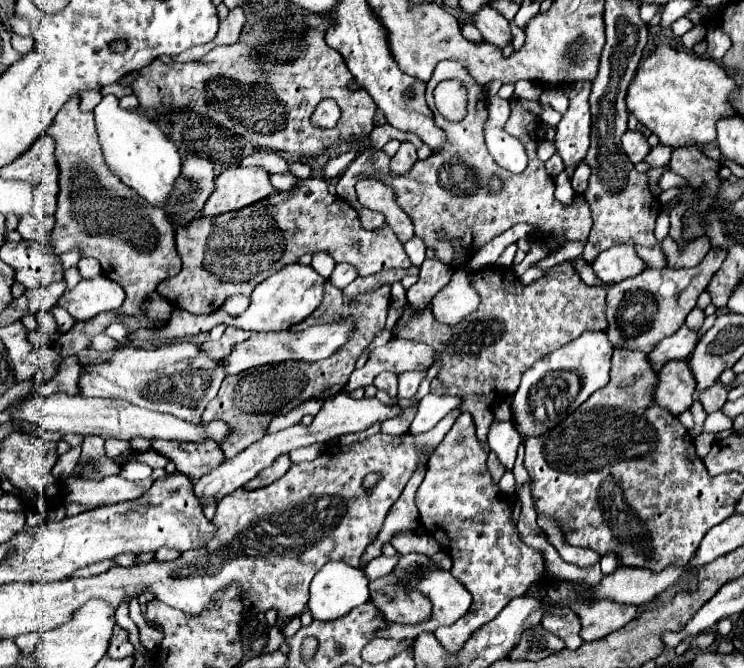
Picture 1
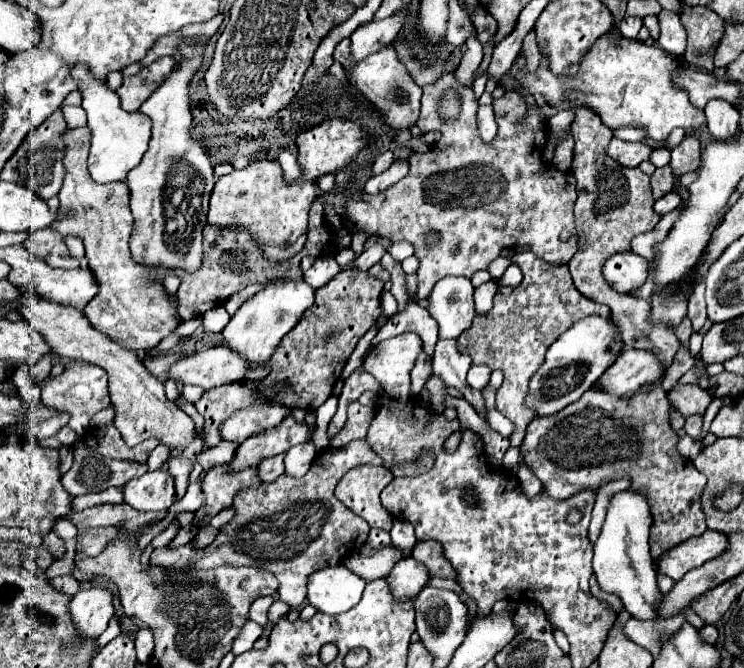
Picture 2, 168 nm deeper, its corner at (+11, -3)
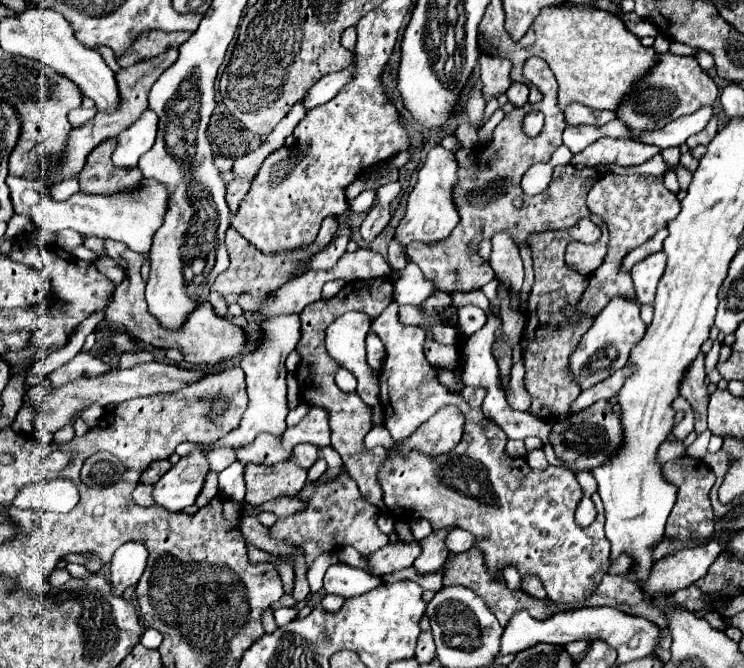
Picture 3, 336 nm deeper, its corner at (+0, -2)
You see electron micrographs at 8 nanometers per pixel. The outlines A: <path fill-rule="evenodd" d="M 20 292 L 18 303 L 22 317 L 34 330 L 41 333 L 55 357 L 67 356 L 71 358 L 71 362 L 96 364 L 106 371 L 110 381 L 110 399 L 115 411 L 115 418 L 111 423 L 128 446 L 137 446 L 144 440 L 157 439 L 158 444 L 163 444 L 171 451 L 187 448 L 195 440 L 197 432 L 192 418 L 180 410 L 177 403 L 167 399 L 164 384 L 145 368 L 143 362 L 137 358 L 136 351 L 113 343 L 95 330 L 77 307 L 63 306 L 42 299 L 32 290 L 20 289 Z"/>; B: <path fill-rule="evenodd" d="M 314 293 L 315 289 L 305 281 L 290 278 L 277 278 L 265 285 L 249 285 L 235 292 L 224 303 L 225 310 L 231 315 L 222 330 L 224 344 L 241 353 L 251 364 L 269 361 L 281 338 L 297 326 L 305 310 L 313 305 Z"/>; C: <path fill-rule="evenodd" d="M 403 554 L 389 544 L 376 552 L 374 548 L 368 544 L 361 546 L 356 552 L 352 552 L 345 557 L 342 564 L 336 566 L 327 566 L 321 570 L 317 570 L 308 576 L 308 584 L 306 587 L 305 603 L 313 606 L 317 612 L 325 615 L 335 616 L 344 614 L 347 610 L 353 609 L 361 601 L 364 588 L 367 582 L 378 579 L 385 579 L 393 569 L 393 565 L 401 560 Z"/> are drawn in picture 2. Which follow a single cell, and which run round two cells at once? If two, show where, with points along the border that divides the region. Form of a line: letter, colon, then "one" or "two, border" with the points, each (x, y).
A: one
B: two, border (262, 285), (247, 299), (232, 315)
C: two, border (342, 564), (359, 574), (366, 582)

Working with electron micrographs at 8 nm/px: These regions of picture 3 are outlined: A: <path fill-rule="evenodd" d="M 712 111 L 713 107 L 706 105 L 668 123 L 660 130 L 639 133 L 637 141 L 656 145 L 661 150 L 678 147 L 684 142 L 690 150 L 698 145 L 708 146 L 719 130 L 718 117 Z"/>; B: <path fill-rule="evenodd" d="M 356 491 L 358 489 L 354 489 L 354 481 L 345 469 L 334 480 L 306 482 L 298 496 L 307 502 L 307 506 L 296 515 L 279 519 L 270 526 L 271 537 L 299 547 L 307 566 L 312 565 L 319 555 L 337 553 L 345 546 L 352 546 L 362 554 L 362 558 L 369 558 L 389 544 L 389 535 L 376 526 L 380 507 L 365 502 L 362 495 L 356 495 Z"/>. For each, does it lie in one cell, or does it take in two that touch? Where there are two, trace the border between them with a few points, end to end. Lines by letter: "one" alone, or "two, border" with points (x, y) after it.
A: two, border (712, 114), (706, 124), (698, 132), (692, 134), (685, 142)
B: one

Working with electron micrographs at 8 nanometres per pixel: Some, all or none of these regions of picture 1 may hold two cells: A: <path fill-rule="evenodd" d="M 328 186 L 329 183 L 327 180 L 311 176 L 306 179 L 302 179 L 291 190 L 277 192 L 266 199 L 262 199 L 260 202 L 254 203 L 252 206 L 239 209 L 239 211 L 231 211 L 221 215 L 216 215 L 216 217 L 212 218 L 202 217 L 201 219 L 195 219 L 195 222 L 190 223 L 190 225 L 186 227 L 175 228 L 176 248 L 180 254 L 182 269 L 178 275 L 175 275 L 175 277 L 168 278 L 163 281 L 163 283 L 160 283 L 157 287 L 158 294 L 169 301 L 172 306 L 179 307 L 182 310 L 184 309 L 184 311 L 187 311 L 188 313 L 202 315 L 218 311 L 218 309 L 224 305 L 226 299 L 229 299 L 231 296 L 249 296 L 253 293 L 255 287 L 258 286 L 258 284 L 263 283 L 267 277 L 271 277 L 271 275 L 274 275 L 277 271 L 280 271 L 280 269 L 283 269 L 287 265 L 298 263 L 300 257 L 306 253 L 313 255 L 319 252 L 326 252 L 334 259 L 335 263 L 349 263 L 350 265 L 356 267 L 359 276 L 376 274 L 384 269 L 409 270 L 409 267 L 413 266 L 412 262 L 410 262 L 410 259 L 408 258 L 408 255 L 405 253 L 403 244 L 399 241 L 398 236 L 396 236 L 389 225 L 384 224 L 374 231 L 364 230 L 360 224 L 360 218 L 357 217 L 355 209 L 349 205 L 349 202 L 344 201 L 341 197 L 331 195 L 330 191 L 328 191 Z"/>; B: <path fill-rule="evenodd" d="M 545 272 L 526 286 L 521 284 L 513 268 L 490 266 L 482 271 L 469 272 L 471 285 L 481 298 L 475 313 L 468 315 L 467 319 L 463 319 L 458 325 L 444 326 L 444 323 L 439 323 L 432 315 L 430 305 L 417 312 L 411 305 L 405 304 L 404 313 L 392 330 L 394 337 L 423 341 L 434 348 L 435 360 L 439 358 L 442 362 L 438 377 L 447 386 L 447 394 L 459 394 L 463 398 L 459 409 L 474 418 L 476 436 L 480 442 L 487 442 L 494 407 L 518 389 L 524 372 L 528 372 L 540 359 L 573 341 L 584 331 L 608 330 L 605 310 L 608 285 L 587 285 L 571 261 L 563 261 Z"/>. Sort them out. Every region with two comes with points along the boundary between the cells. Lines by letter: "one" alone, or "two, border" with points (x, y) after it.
A: one
B: one

